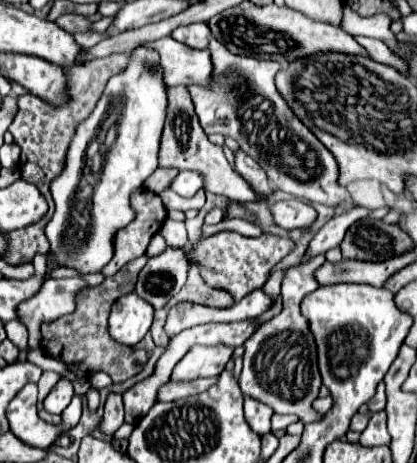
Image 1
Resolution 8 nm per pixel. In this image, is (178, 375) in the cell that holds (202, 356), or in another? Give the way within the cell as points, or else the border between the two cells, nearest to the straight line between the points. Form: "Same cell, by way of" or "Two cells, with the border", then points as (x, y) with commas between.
Same cell, by way of (190, 365)

